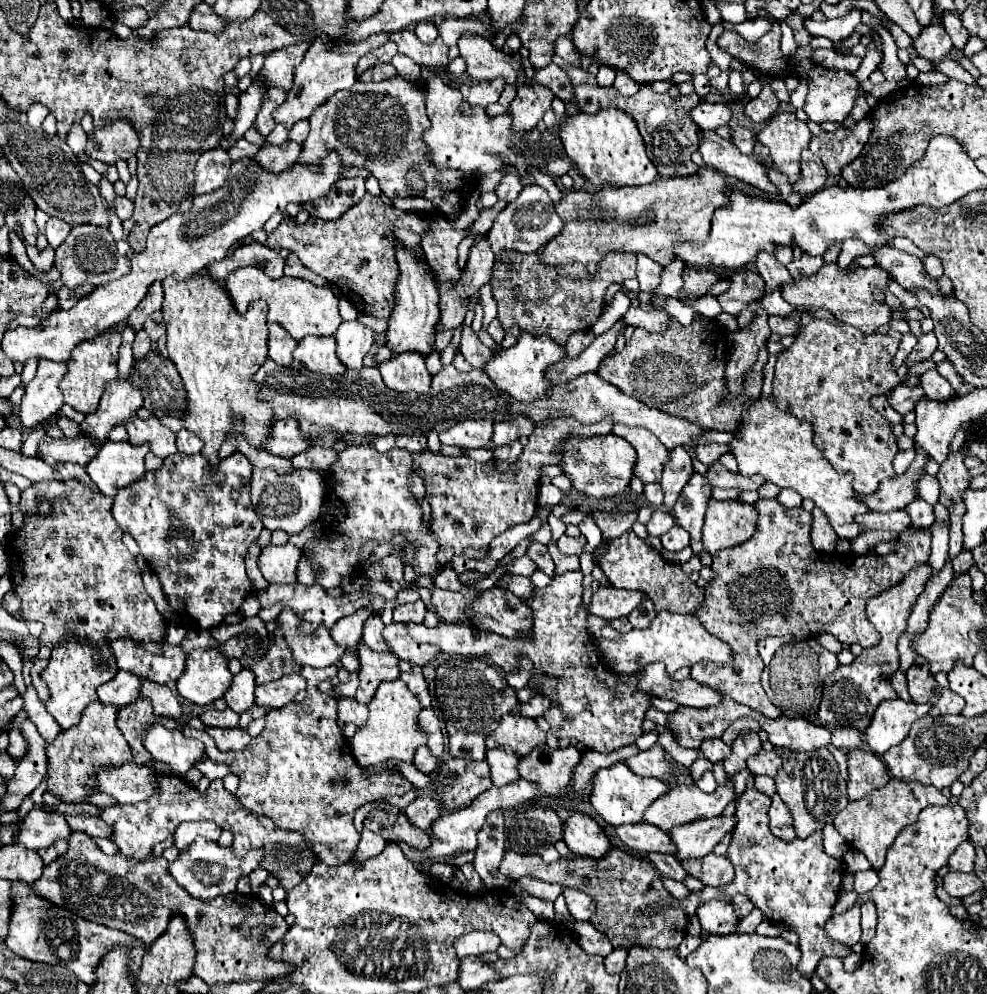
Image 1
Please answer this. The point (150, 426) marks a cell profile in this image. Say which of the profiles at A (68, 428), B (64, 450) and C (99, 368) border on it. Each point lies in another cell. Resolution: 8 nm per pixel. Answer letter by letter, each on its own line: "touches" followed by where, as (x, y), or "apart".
A: apart
B: touches (129, 419)
C: apart

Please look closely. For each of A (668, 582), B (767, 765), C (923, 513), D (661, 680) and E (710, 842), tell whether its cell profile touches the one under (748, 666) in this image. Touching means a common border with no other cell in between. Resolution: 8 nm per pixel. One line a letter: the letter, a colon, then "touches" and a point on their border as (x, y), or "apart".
A: touches (703, 601)
B: apart
C: touches (919, 528)
D: touches (707, 684)
E: apart

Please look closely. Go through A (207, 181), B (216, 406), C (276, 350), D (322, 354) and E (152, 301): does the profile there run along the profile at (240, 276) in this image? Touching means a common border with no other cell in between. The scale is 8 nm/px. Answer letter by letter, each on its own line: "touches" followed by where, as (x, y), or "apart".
A: apart
B: touches (248, 306)
C: touches (285, 330)
D: touches (315, 335)
E: apart

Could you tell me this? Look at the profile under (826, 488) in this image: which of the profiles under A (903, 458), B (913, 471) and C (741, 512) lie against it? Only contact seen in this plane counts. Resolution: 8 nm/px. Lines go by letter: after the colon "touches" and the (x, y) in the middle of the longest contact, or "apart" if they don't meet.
A: apart
B: touches (864, 503)
C: apart

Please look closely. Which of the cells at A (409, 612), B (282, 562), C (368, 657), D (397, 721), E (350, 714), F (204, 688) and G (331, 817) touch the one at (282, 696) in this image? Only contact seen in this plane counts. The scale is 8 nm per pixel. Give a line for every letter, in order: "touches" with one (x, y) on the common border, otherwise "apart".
A: apart
B: apart
C: apart
D: apart
E: apart
F: apart
G: touches (282, 706)

